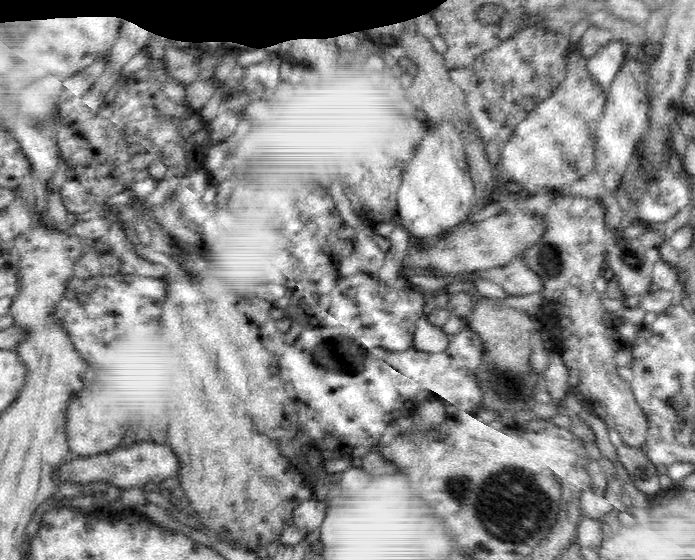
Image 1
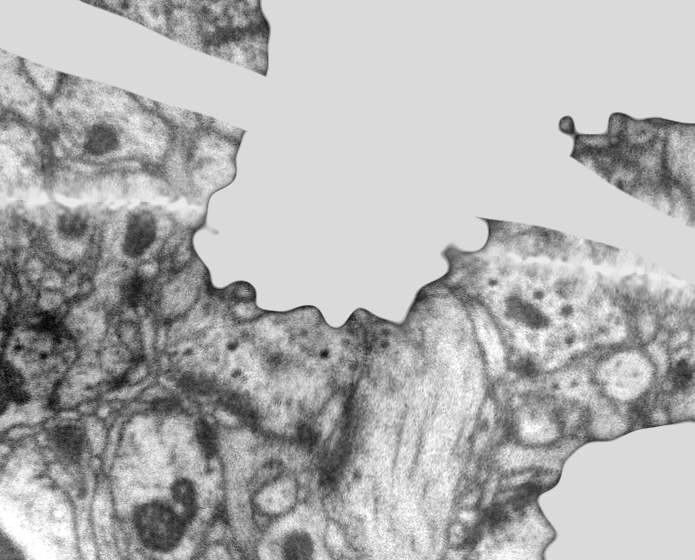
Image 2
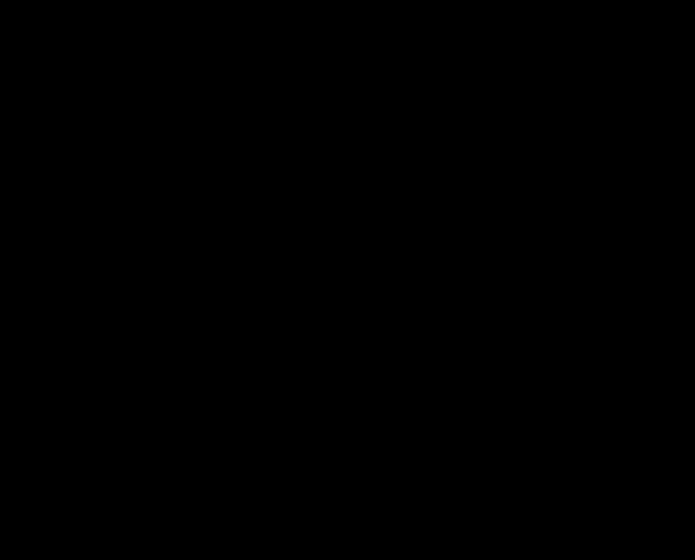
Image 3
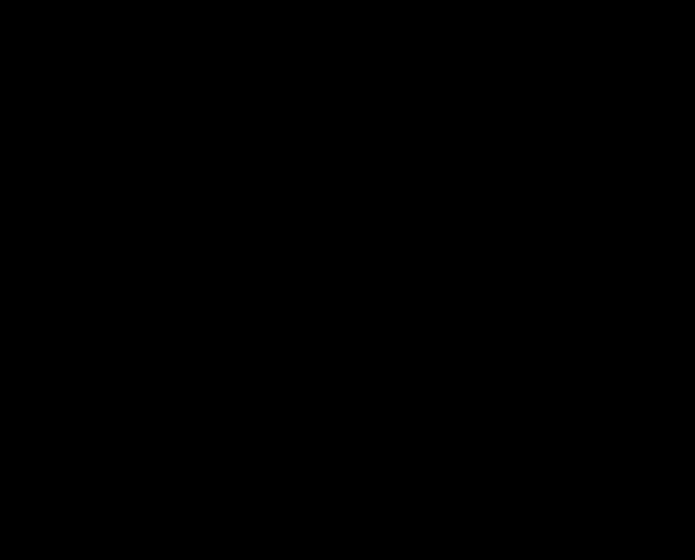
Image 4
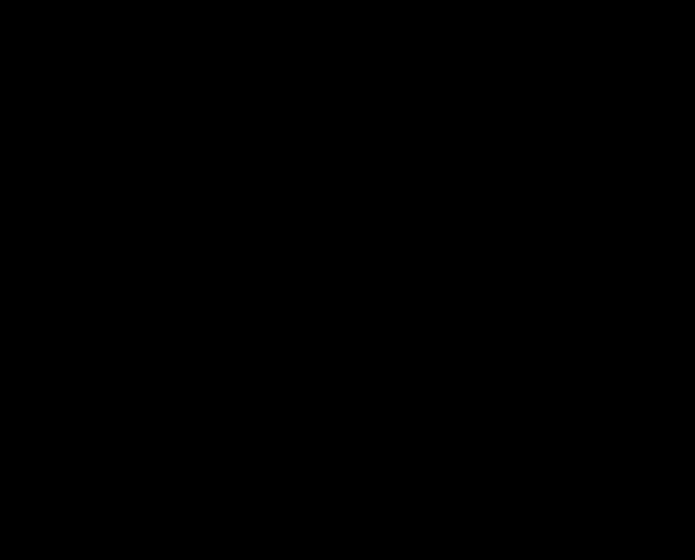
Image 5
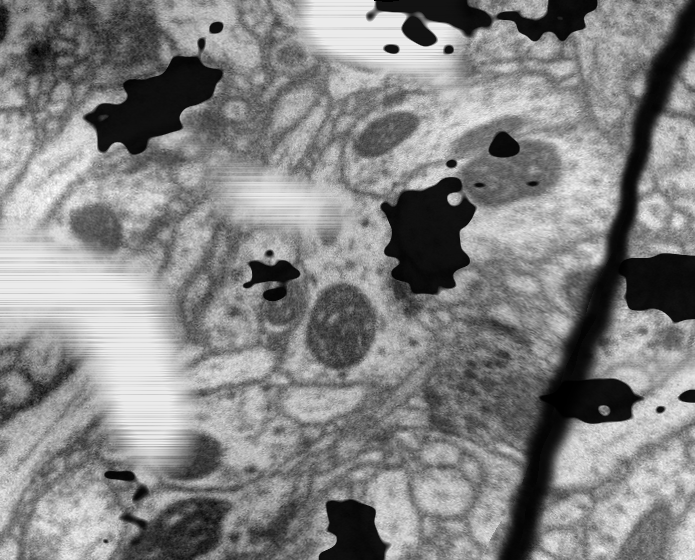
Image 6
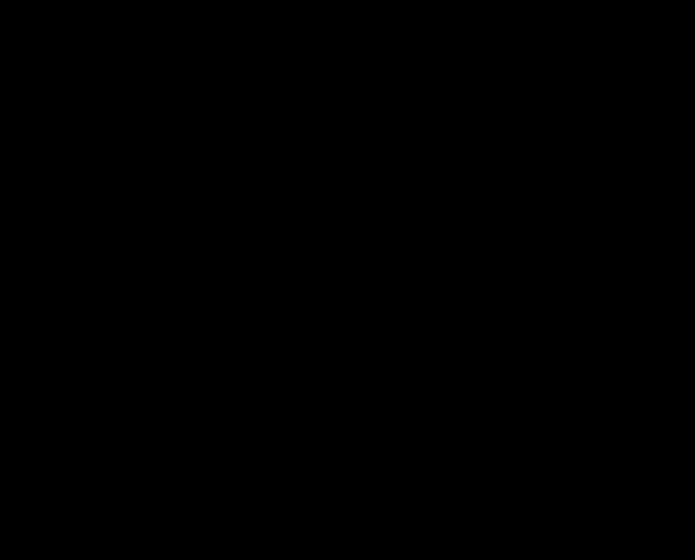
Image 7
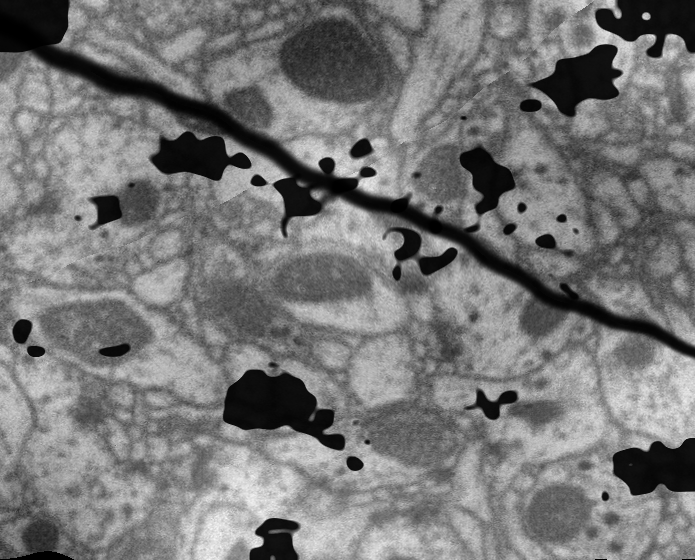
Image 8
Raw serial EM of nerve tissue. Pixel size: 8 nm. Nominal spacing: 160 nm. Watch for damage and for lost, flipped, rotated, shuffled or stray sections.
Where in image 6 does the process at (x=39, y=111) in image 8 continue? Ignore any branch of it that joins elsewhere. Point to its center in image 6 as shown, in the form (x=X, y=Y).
(x=653, y=211)

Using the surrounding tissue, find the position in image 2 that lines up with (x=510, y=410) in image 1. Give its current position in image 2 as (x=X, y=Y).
(x=176, y=383)

